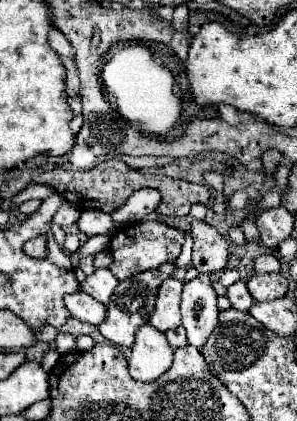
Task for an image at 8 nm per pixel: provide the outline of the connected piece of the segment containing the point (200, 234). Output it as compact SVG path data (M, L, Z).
M194 222L190 232L194 236L192 266L198 268L202 274L222 272L228 264L228 250L224 236L204 222Z

